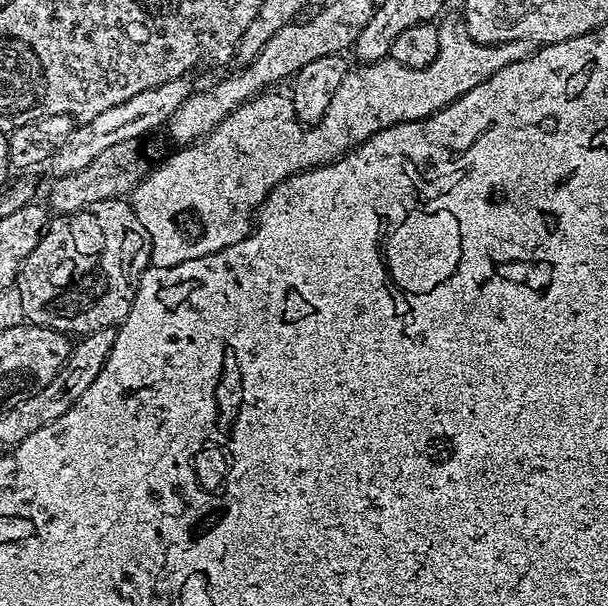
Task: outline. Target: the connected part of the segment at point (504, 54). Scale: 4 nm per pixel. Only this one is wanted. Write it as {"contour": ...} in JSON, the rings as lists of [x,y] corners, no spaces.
{"contour":[[[459,17],[441,21],[439,28],[438,56],[426,68],[411,70],[397,62],[383,60],[361,65],[358,70],[349,69],[342,84],[338,84],[338,92],[334,92],[334,97],[330,99],[326,116],[322,116],[316,126],[306,129],[301,125],[292,107],[291,97],[284,95],[283,98],[280,94],[272,94],[276,92],[264,92],[239,106],[230,117],[215,126],[207,138],[177,149],[177,154],[170,155],[157,170],[155,167],[130,195],[131,208],[152,248],[151,265],[158,270],[169,270],[183,262],[230,248],[230,244],[238,244],[238,240],[245,238],[253,229],[254,215],[266,195],[290,175],[313,170],[316,166],[326,166],[386,128],[403,122],[421,122],[472,88],[478,88],[499,70],[524,61],[534,53],[534,44],[529,38],[498,46],[482,46],[470,36],[466,24]]]}

